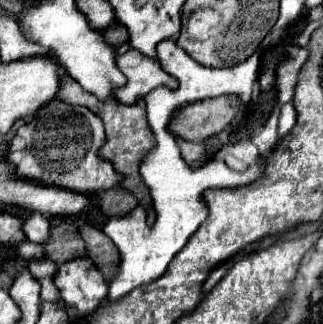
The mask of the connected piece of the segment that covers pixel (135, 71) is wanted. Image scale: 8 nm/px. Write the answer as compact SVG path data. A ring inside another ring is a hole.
M129 50L125 54L119 54L115 62L119 70L127 76L127 84L115 90L115 98L119 98L119 102L123 104L129 106L135 104L137 98L143 98L155 86L167 86L173 90L175 86L179 86L177 78L163 72L155 58L149 58L139 50Z

